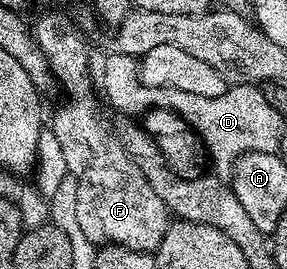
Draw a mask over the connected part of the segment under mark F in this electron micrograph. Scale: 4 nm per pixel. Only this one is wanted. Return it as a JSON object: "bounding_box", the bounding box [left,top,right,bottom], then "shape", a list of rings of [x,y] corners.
{"bounding_box":[35,16,171,253],"shape":[[[67,16],[63,21],[57,21],[57,25],[35,25],[35,36],[37,46],[43,51],[43,55],[49,64],[49,72],[54,78],[70,93],[73,98],[66,105],[61,105],[57,109],[57,114],[53,117],[51,132],[58,140],[59,147],[62,148],[63,156],[67,167],[78,181],[78,195],[76,196],[76,214],[79,217],[79,224],[83,227],[83,232],[87,238],[93,241],[94,245],[100,247],[106,243],[122,245],[135,251],[153,253],[163,243],[163,235],[167,231],[171,214],[169,209],[151,191],[151,183],[143,179],[143,171],[135,167],[135,163],[127,155],[127,151],[121,146],[121,138],[116,132],[113,133],[105,126],[105,121],[101,118],[101,113],[97,110],[97,101],[89,92],[95,89],[95,81],[89,78],[89,65],[85,60],[89,57],[89,49],[85,46],[85,41],[73,30],[74,22]]]}

